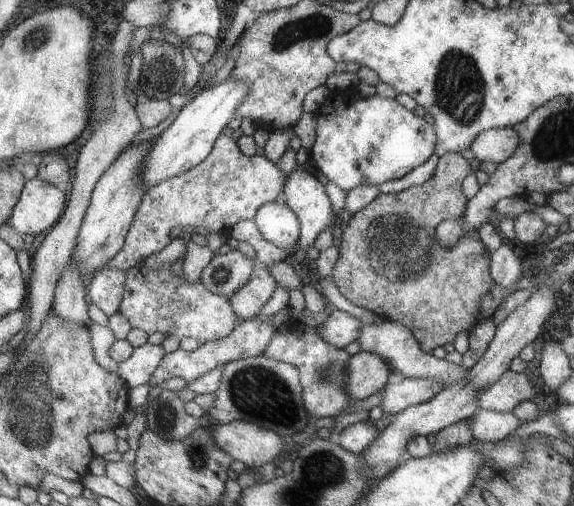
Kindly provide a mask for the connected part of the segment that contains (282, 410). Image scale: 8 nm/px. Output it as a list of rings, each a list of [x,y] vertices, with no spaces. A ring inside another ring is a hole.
[[[256,356],[244,358],[226,364],[220,388],[216,390],[216,404],[208,412],[210,420],[216,424],[230,424],[230,422],[254,422],[268,430],[274,430],[286,438],[292,438],[296,432],[306,430],[310,412],[306,408],[304,398],[304,382],[302,370],[294,364]]]

